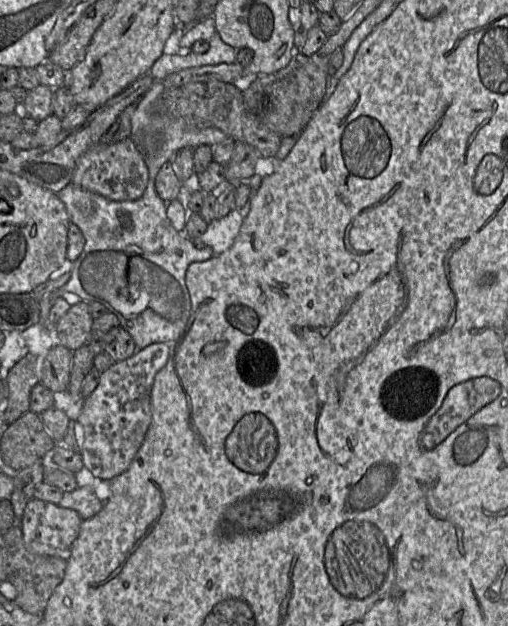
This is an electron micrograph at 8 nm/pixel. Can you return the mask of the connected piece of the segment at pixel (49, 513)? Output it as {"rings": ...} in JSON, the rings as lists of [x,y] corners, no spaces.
{"rings":[[[33,498],[25,507],[20,527],[25,546],[30,552],[43,556],[58,556],[67,560],[82,521],[83,519],[75,510]]]}

